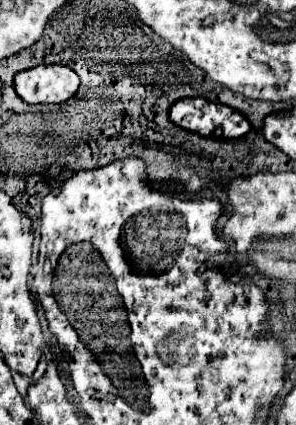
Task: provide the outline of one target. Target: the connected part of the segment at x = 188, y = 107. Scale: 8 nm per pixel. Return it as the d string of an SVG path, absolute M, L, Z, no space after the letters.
M202 97L180 99L170 109L170 119L188 131L212 139L234 139L246 135L252 125L236 109L220 103L210 103Z

